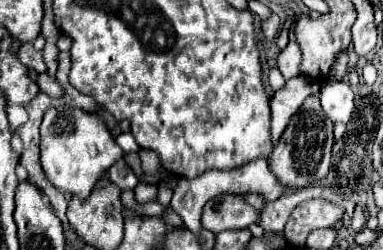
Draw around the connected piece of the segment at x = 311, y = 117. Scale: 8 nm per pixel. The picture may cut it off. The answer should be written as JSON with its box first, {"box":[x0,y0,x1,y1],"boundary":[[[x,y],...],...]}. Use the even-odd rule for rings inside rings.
{"box":[269,95,333,187],"boundary":[[[311,95],[305,99],[305,103],[299,107],[299,111],[291,117],[287,129],[283,131],[281,139],[273,147],[273,153],[269,157],[271,171],[275,171],[277,179],[285,187],[309,187],[325,179],[331,165],[331,147],[333,147],[333,123],[325,117],[319,95]]]}

